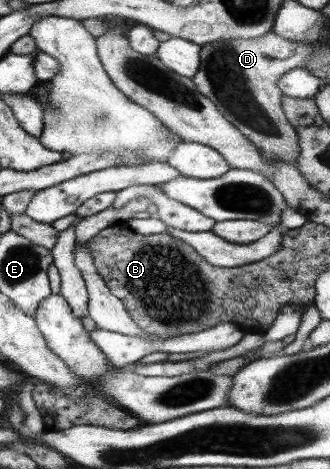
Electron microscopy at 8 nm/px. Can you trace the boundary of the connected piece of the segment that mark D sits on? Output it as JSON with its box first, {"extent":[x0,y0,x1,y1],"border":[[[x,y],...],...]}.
{"extent":[192,30,314,165],"border":[[[272,30],[256,38],[228,38],[212,41],[202,45],[201,48],[200,68],[192,78],[200,94],[209,98],[214,106],[222,111],[224,118],[238,127],[238,130],[249,138],[250,143],[257,149],[265,151],[278,160],[284,160],[284,163],[296,165],[296,160],[301,153],[298,131],[290,124],[282,108],[283,92],[278,88],[278,79],[294,67],[304,67],[310,50],[314,50],[314,45],[304,45],[304,43],[286,39]]]}

